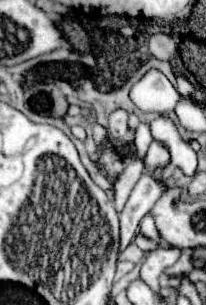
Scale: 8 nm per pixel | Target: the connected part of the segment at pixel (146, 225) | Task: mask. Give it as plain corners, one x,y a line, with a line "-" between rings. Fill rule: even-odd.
145,215
145,217
143,217
143,221
141,221
139,229
141,229
141,235
145,235
147,239
151,239
151,241
155,241
155,243
161,243
159,231
157,231
157,227
155,227
155,223
153,223
153,217
151,217
151,215

